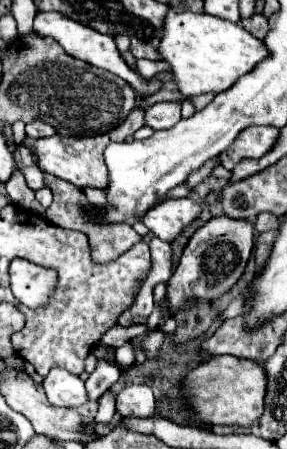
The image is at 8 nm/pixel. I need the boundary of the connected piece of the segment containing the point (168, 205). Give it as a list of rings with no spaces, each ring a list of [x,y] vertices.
[[[166,198],[148,210],[140,220],[152,234],[166,242],[172,242],[172,238],[176,238],[184,226],[200,216],[200,210],[202,206],[190,198]]]

